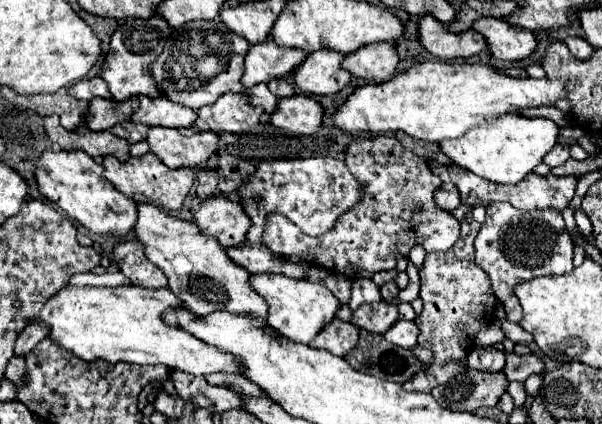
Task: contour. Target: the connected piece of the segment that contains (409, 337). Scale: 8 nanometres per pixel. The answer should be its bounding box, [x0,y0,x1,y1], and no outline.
[383,320,419,348]

